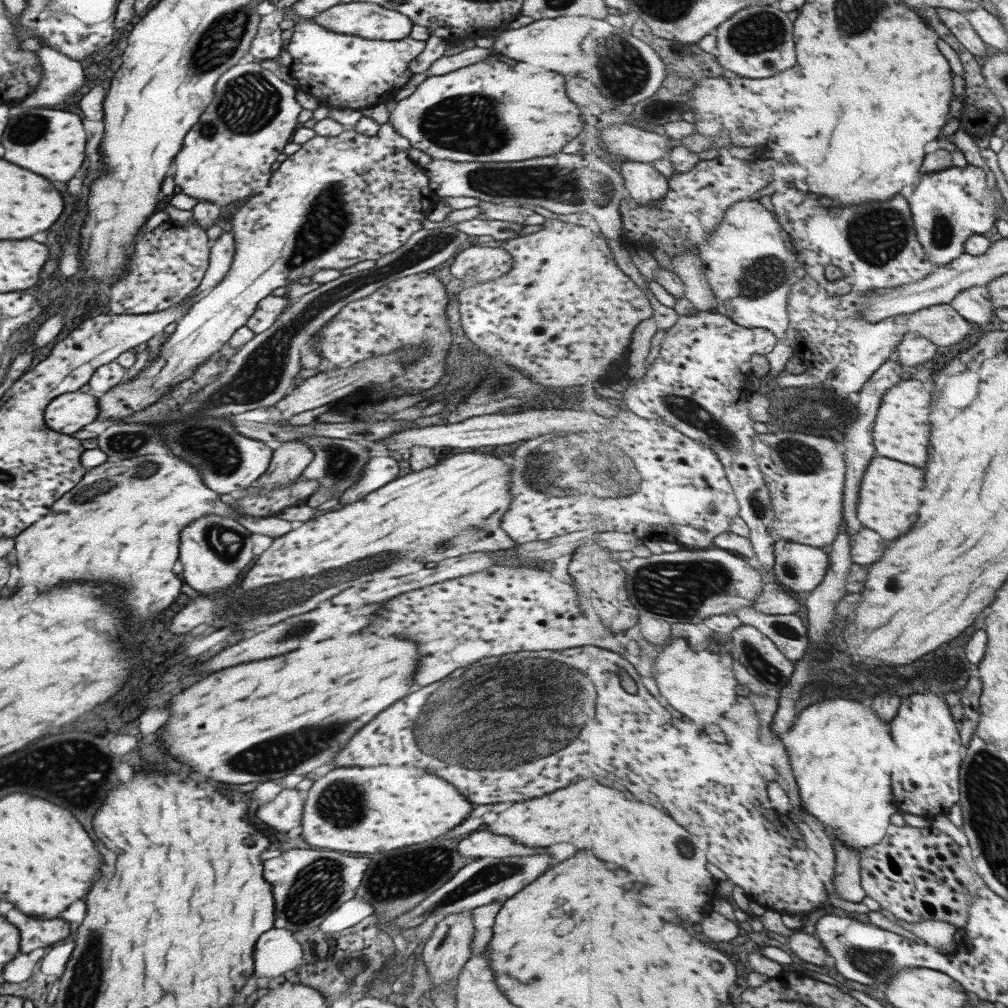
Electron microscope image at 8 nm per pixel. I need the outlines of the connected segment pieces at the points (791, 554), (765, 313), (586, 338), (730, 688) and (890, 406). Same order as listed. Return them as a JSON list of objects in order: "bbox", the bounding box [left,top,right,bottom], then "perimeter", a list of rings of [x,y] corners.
[{"bbox":[774,539,829,593],"perimeter":[[[777,539],[774,576],[783,587],[795,593],[814,593],[829,570],[827,548]]]},{"bbox":[700,200,799,339],"perimeter":[[[750,200],[737,202],[725,215],[724,221],[710,236],[708,242],[701,245],[700,257],[708,281],[719,302],[725,306],[727,315],[737,324],[756,331],[767,329],[774,332],[779,339],[787,336],[789,328],[789,290],[797,282],[795,270],[799,268],[793,249],[787,248],[781,236],[781,222],[774,211],[767,210],[761,202]]]},{"bbox":[458,218,653,391],"perimeter":[[[544,218],[541,223],[541,229],[537,232],[525,236],[517,236],[513,239],[507,239],[500,245],[501,250],[512,259],[512,265],[509,272],[488,280],[487,282],[474,282],[463,286],[458,292],[458,312],[460,314],[460,325],[465,336],[471,344],[477,345],[488,357],[513,367],[526,377],[533,380],[534,383],[554,391],[573,391],[581,385],[604,384],[607,382],[608,370],[611,368],[615,359],[624,358],[631,347],[633,335],[638,331],[640,324],[653,316],[651,302],[635,282],[629,278],[615,260],[613,248],[608,238],[603,236],[595,224],[585,224],[580,219],[569,218],[565,222],[555,218]]]},{"bbox":[652,637,739,732],"perimeter":[[[680,637],[662,646],[653,664],[652,676],[663,702],[668,703],[665,706],[675,709],[675,714],[685,714],[685,722],[693,722],[703,732],[708,725],[717,725],[725,711],[737,702],[735,688],[739,682],[733,667],[737,661],[733,657],[725,649],[718,653],[707,648],[695,651],[687,640]]]},{"bbox":[874,380,934,468],"perimeter":[[[902,380],[885,394],[874,426],[874,439],[879,456],[901,460],[917,468],[925,468],[929,462],[929,446],[932,438],[932,399],[934,394],[931,382]]]}]

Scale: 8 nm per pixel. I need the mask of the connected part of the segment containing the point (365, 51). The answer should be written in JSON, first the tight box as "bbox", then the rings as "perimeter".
{"bbox":[283,7,426,110],"perimeter":[[[291,7],[284,8],[283,20],[293,20],[294,24],[285,34],[286,50],[291,56],[289,72],[293,80],[297,82],[296,90],[302,90],[318,101],[319,106],[328,109],[350,108],[350,110],[362,109],[376,104],[383,104],[397,95],[398,90],[412,76],[407,69],[407,63],[413,60],[426,45],[425,41],[414,40],[410,37],[396,41],[373,40],[359,38],[352,34],[337,34],[332,30],[325,30],[309,19],[297,16]]]}

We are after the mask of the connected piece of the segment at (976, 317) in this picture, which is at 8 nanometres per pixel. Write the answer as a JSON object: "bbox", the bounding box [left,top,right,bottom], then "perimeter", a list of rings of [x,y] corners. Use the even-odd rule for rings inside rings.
{"bbox":[951,286,996,326],"perimeter":[[[974,286],[972,289],[962,290],[951,305],[968,321],[981,326],[991,324],[993,314],[996,314],[988,286]]]}

